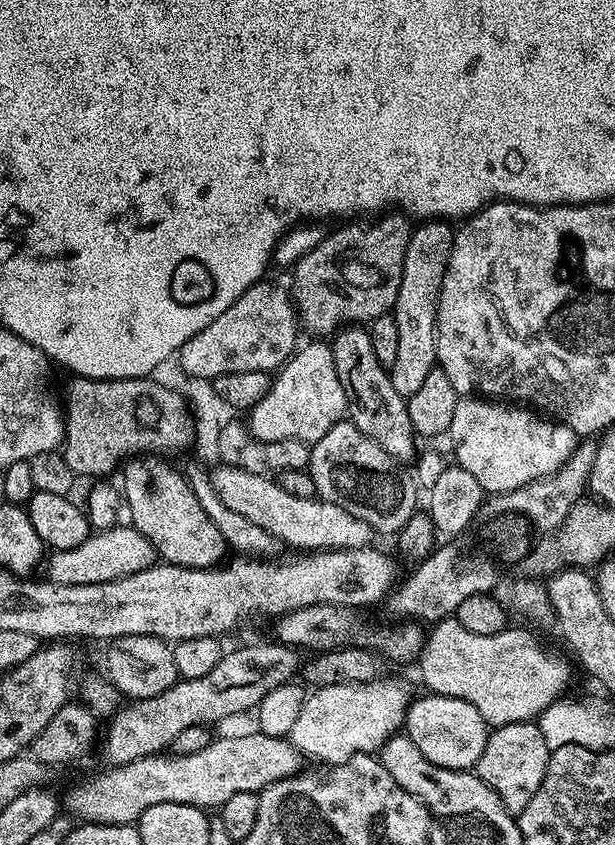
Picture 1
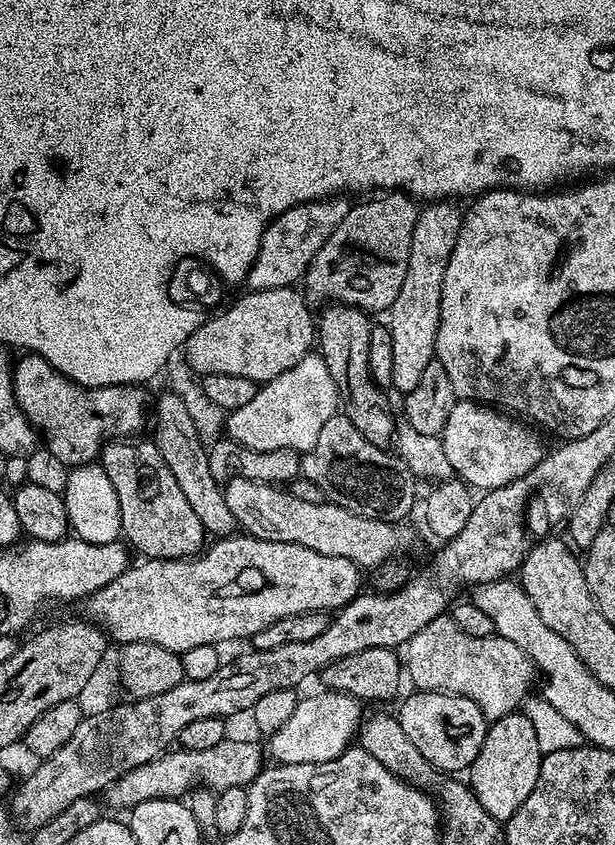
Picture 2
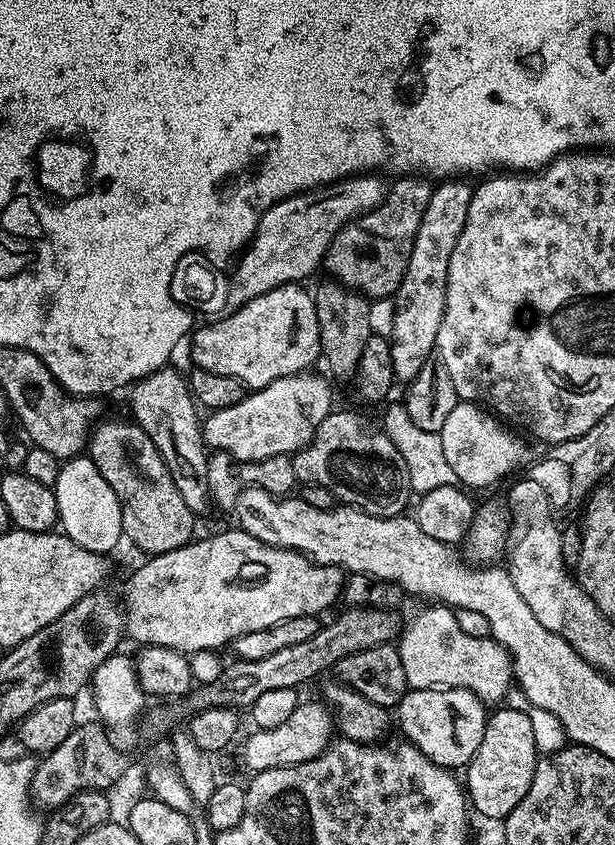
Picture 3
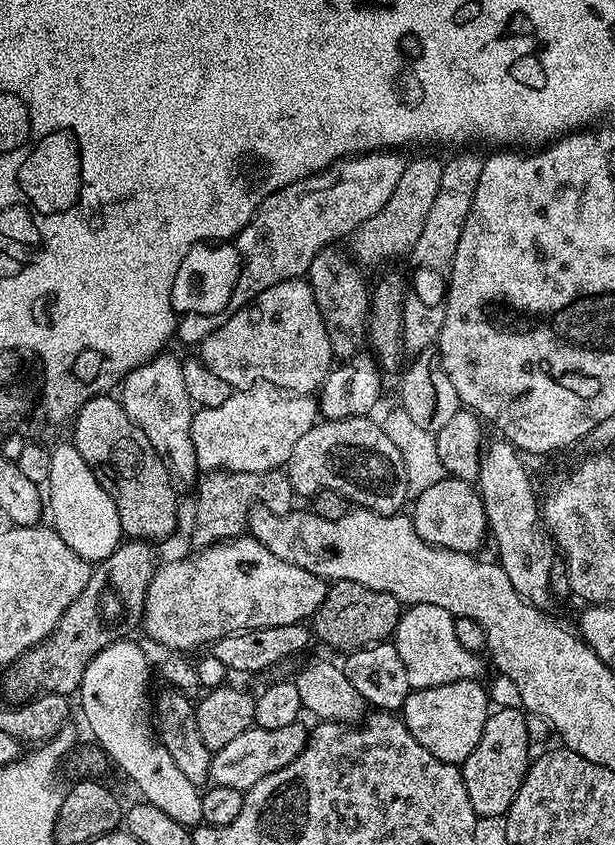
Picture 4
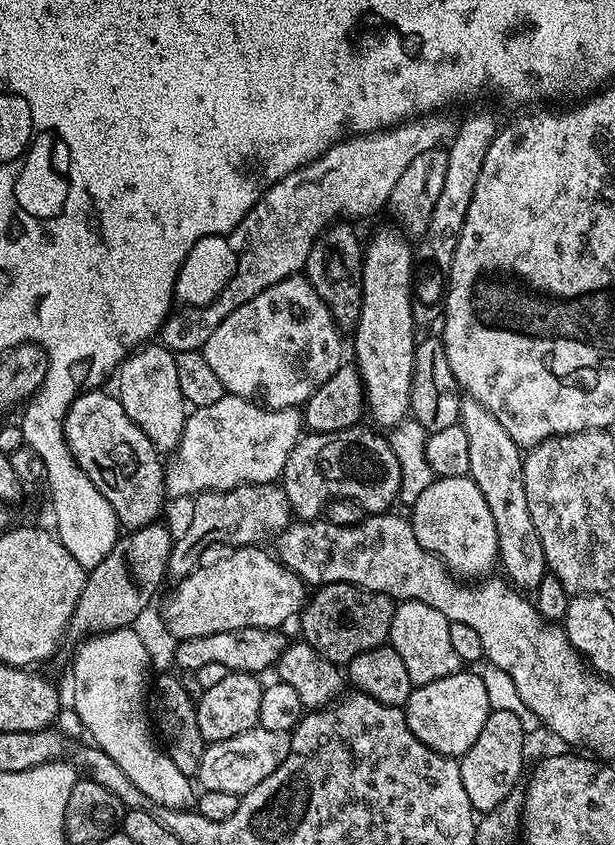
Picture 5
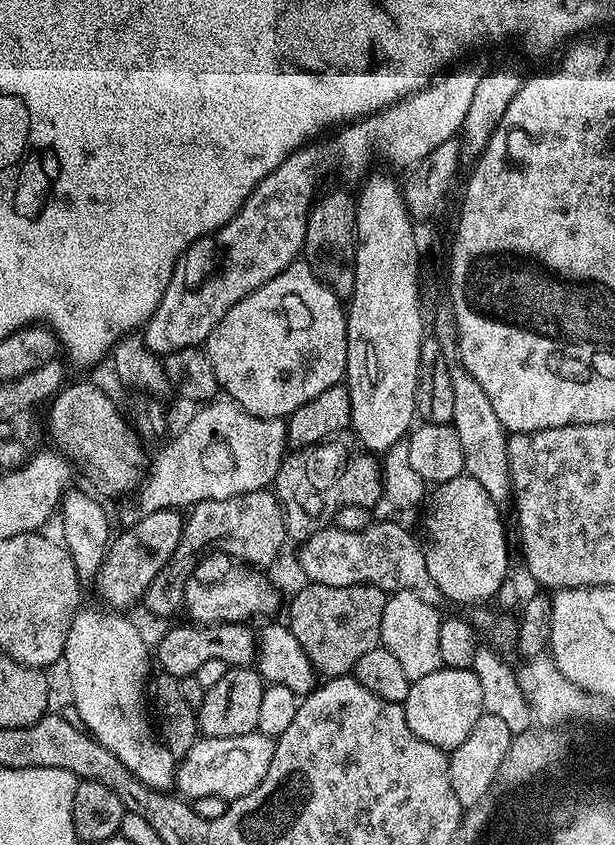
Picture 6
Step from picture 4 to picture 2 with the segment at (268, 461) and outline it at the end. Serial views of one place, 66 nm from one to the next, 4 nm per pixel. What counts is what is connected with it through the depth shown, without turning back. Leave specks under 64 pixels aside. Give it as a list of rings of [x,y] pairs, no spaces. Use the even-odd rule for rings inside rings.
[[[309,354],[273,380],[263,381],[242,410],[227,413],[226,436],[250,450],[290,450],[303,454],[315,446],[322,426],[337,415],[340,407],[340,395],[326,362],[318,354]]]

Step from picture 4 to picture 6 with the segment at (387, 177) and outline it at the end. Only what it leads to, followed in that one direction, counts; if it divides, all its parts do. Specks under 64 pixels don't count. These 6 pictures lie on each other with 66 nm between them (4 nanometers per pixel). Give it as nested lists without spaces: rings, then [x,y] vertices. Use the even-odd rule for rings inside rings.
[[[476,68],[452,71],[437,75],[426,87],[406,99],[341,127],[337,131],[341,132],[328,146],[329,158],[340,160],[341,170],[357,181],[369,171],[367,168],[372,164],[372,151],[381,152],[390,163],[397,164],[403,170],[419,164],[426,154],[430,154],[430,150],[442,146],[442,142],[453,139],[459,133],[462,122],[466,122],[466,113],[470,110],[474,90],[482,75],[481,69]],[[305,146],[296,152],[291,152],[258,186],[244,199],[240,213],[218,233],[220,244],[216,238],[205,238],[196,241],[188,247],[181,261],[177,264],[170,278],[170,286],[166,286],[166,294],[162,294],[162,302],[158,302],[158,310],[152,315],[142,329],[144,344],[151,352],[163,358],[174,354],[174,350],[186,350],[203,345],[208,335],[218,326],[218,322],[242,298],[246,298],[258,286],[270,282],[286,266],[290,266],[303,253],[304,239],[308,215],[314,201],[317,199],[316,183],[320,180],[320,167],[324,164],[324,154],[316,146]]]

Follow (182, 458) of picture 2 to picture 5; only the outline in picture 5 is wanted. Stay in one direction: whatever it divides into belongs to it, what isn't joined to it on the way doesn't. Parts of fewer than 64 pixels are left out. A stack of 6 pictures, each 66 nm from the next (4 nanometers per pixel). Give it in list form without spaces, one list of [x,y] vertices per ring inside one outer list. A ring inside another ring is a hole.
[[[159,342],[141,344],[120,363],[115,380],[117,388],[115,391],[130,422],[134,422],[144,431],[157,452],[161,454],[175,452],[176,447],[180,445],[184,423],[188,421],[190,411],[178,386],[176,353]]]

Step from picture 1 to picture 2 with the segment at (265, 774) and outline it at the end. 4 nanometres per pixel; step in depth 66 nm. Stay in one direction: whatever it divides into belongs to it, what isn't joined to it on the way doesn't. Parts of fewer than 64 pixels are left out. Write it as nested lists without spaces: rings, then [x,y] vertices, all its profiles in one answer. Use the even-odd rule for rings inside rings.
[[[225,738],[210,750],[169,750],[164,755],[151,760],[149,764],[138,766],[125,772],[107,789],[106,797],[112,804],[117,804],[123,810],[132,809],[138,802],[146,802],[150,798],[170,800],[183,797],[197,786],[221,792],[227,788],[247,788],[253,778],[262,771],[260,764],[262,748],[252,740],[232,740]]]

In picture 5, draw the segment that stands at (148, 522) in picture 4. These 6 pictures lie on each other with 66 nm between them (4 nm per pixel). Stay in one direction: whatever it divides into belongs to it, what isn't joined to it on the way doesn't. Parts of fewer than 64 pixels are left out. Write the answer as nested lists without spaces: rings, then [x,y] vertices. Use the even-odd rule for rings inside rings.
[[[111,391],[81,392],[64,416],[64,437],[70,454],[86,470],[86,478],[102,490],[121,529],[131,530],[159,521],[164,508],[164,470],[161,453],[144,431],[122,410],[122,402]]]

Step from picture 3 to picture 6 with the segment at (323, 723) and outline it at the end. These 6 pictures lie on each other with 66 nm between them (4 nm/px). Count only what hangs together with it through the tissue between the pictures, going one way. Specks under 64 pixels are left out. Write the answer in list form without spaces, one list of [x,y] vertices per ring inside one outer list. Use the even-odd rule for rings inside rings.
[[[254,731],[234,738],[204,736],[196,745],[179,757],[175,765],[175,791],[189,801],[198,798],[222,798],[229,802],[242,798],[266,778],[274,758],[276,742],[273,737]]]

